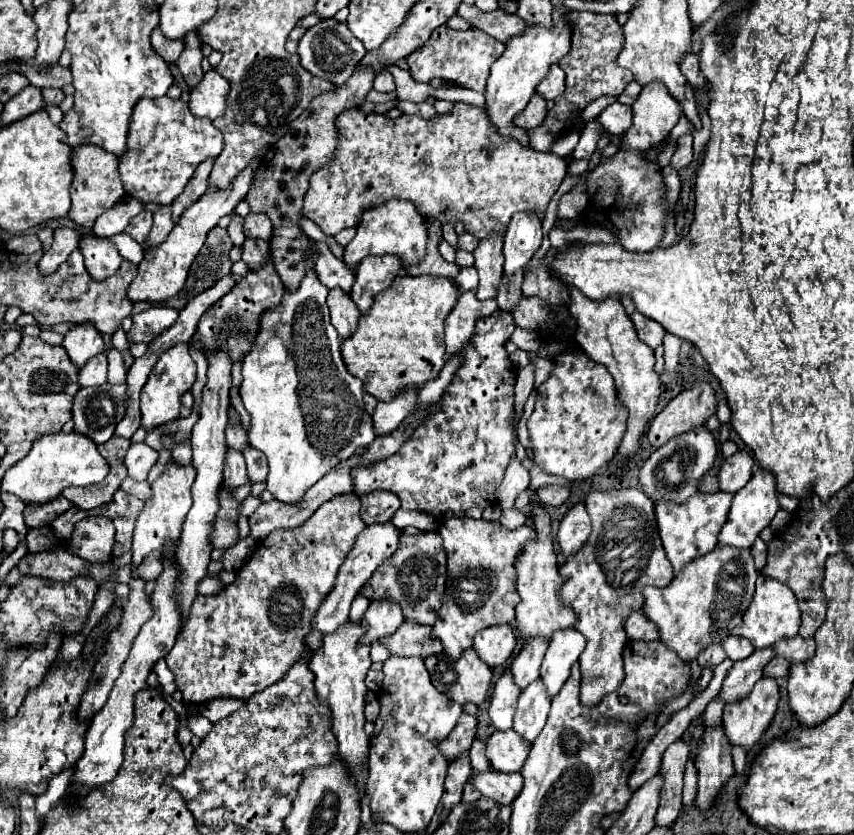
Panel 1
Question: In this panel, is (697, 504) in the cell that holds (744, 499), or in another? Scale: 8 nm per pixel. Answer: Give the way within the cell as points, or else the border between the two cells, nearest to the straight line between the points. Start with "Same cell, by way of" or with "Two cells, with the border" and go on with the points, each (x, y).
Two cells, with the border (717, 546), (717, 538), (720, 534), (720, 531), (722, 530), (722, 527), (724, 526), (724, 523), (726, 522), (734, 498), (734, 494)

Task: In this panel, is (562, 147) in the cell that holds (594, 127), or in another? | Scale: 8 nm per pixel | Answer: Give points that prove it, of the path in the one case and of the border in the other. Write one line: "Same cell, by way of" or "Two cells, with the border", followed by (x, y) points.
Two cells, with the border (570, 157), (574, 149), (576, 148), (576, 145), (578, 145), (578, 143), (580, 142), (580, 137), (582, 136), (580, 129)

